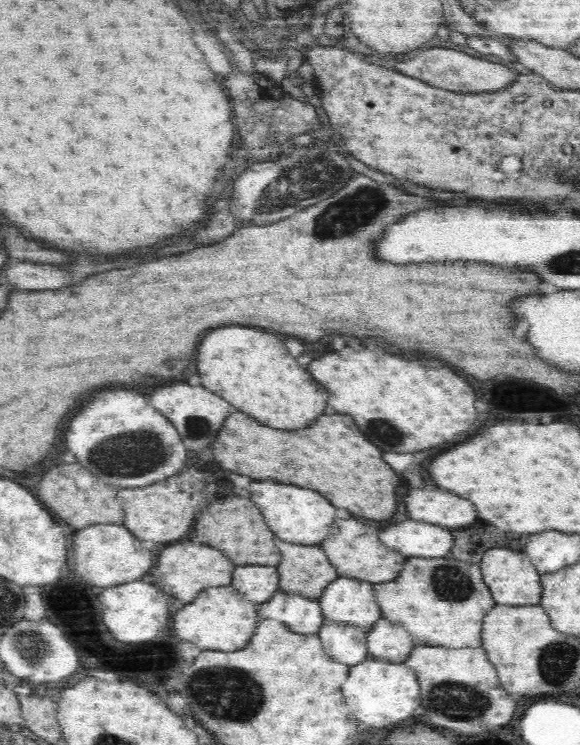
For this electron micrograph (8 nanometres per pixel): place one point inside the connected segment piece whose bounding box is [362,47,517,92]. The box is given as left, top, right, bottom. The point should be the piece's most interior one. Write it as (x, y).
(447, 68)

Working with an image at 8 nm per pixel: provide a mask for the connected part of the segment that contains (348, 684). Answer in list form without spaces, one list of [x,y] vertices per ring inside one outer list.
[[[370,656],[349,668],[350,674],[344,682],[342,692],[346,704],[360,722],[366,722],[368,726],[376,724],[374,728],[382,728],[388,724],[408,720],[420,706],[420,685],[416,673],[404,663],[396,664]]]

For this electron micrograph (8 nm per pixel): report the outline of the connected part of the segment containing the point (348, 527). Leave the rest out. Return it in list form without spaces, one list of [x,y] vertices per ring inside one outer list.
[[[356,518],[336,520],[334,524],[336,524],[336,530],[324,542],[320,542],[320,546],[332,566],[336,568],[338,576],[350,577],[372,584],[386,583],[400,576],[407,557],[398,551],[389,549],[383,542],[380,542],[378,528],[366,526],[366,524],[358,522]]]

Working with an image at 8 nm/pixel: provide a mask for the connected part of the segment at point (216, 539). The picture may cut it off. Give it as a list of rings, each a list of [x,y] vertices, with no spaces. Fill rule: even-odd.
[[[228,496],[226,500],[214,502],[214,504],[222,506],[222,510],[228,504],[228,508],[236,510],[236,512],[202,512],[200,520],[194,526],[194,536],[202,544],[212,544],[212,548],[223,552],[237,566],[260,564],[277,567],[280,564],[280,551],[278,551],[278,547],[274,544],[275,534],[272,534],[272,542],[268,542],[268,528],[264,524],[264,518],[262,518],[258,506],[254,506],[252,500],[238,498],[238,496]],[[244,524],[246,524],[246,528],[244,528]]]

